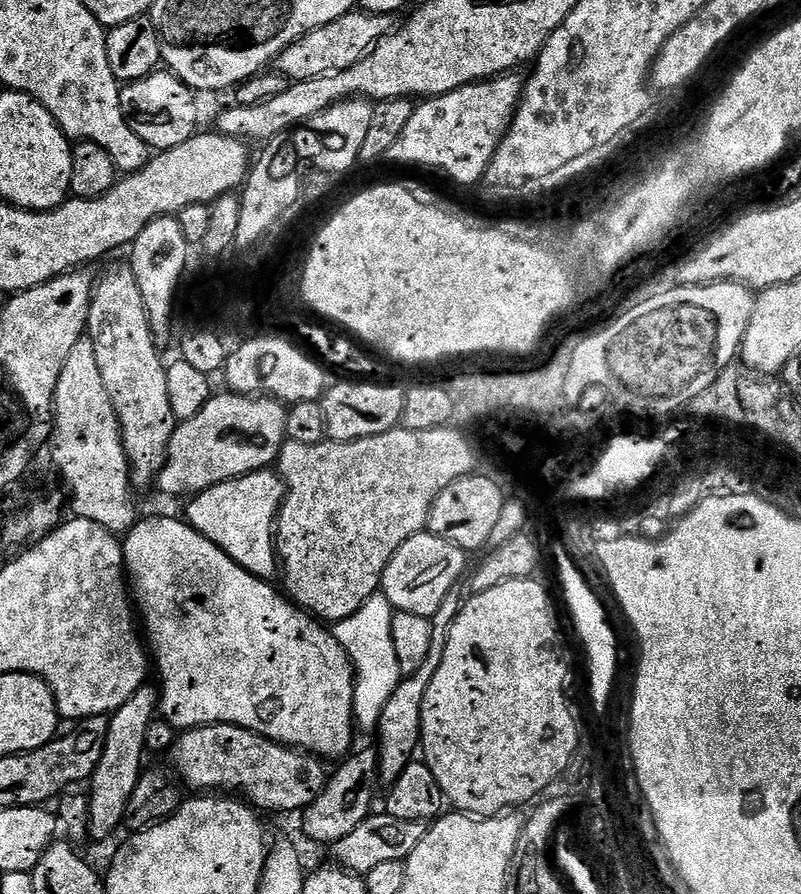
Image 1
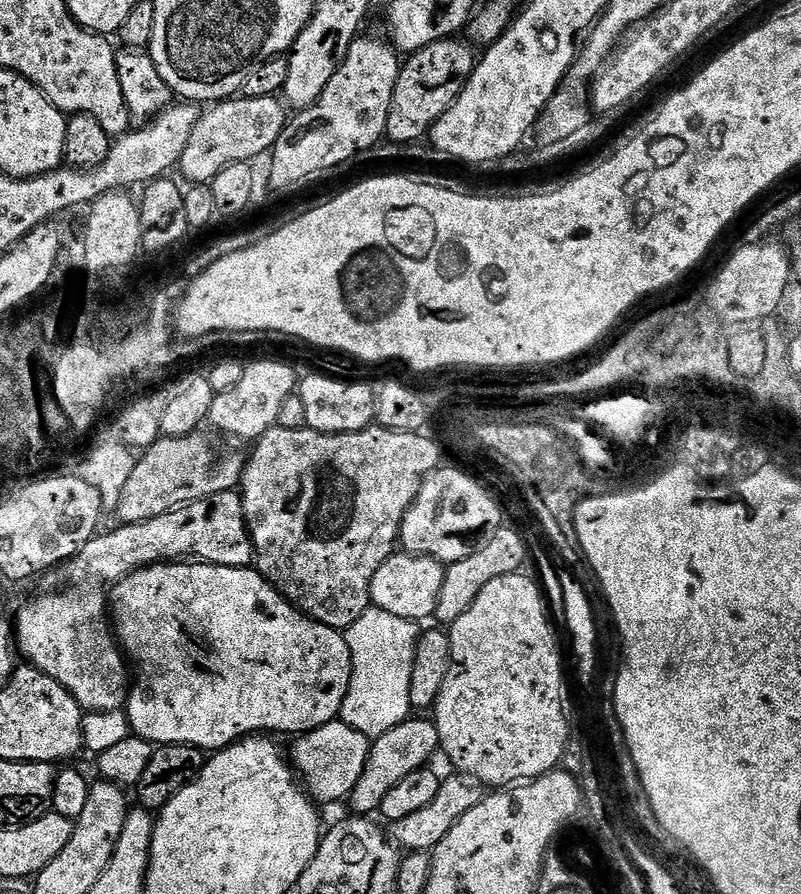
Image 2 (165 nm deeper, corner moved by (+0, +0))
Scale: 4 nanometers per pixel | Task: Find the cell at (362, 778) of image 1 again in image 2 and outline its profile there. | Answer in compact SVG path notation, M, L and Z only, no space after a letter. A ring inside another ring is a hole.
M409 718L403 720L398 726L394 726L394 730L386 730L386 734L375 737L372 740L366 770L362 774L362 778L358 778L358 786L354 786L350 797L350 805L352 804L353 810L356 811L353 813L360 818L371 817L379 809L382 798L386 798L386 794L391 788L398 786L398 782L402 782L402 778L406 778L406 774L414 774L414 770L425 767L431 761L428 759L435 752L440 751L438 730L431 719Z

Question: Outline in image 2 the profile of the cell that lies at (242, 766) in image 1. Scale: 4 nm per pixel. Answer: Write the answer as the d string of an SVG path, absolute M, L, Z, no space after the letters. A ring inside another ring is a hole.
M337 718L326 722L321 728L297 735L290 748L290 760L302 781L309 797L317 805L336 804L339 800L347 801L351 797L354 786L358 786L358 778L366 770L368 755L372 749L372 740L366 734L346 726Z

